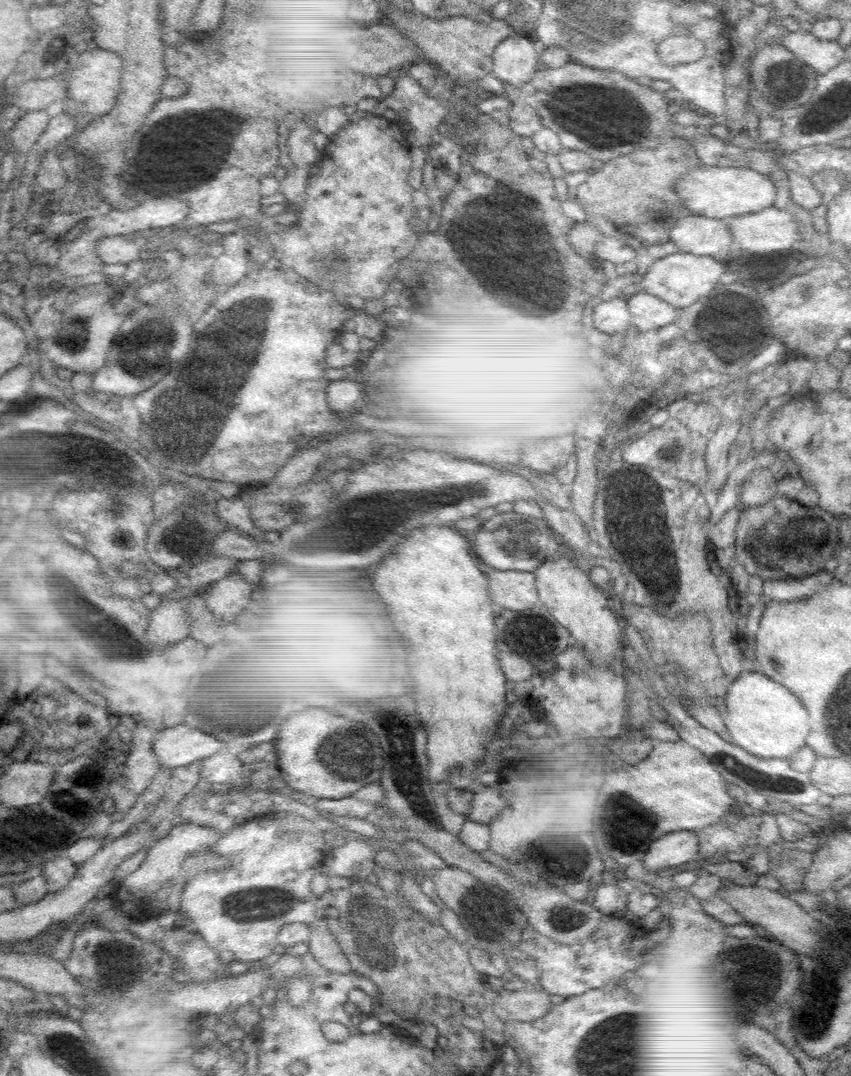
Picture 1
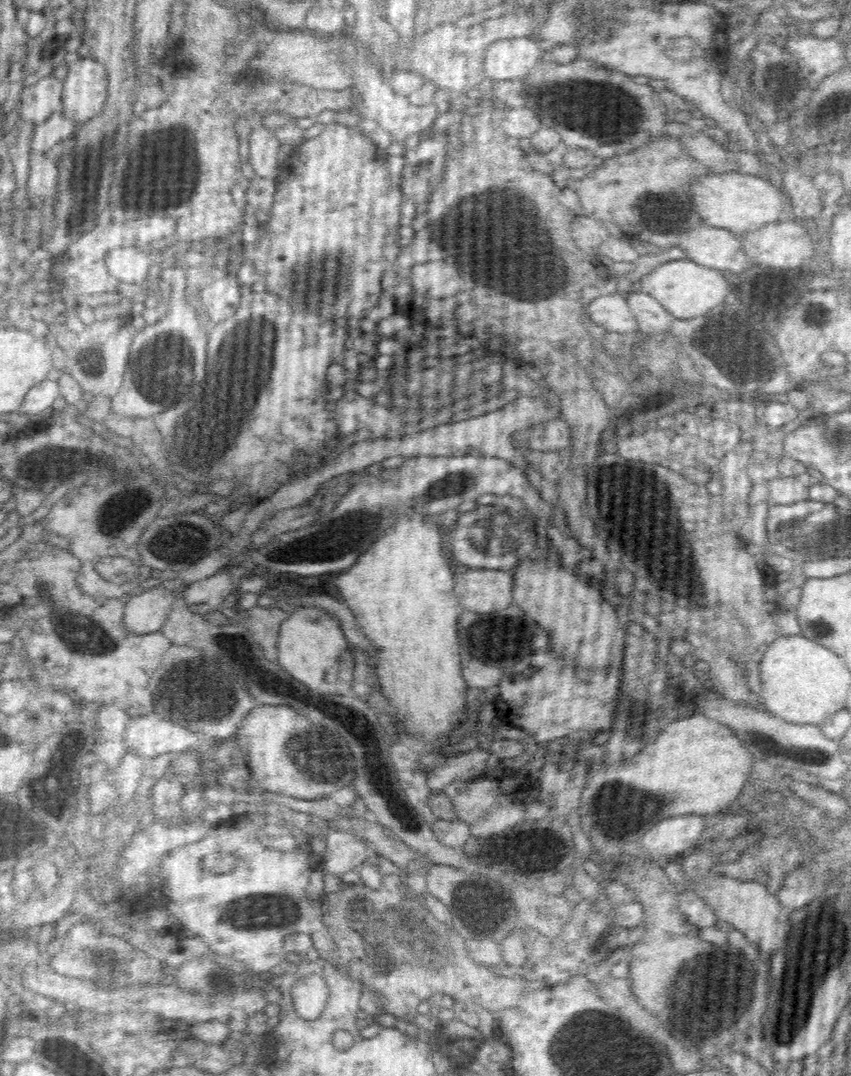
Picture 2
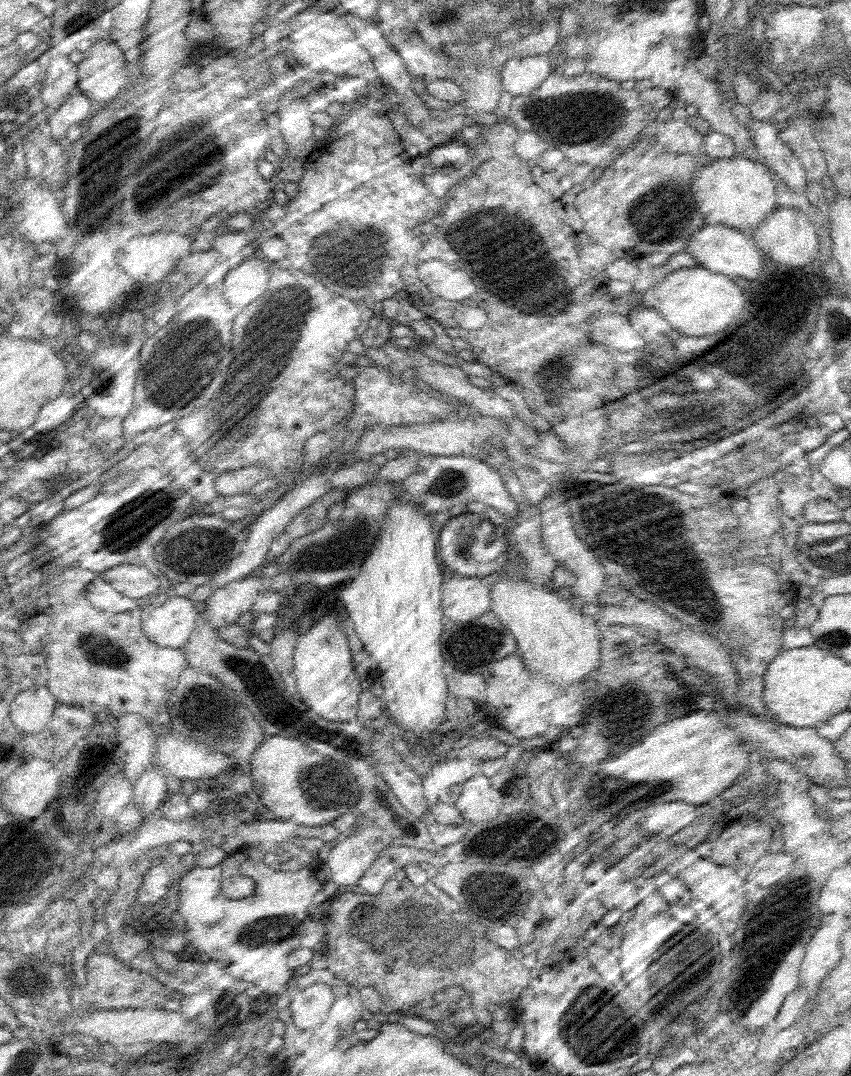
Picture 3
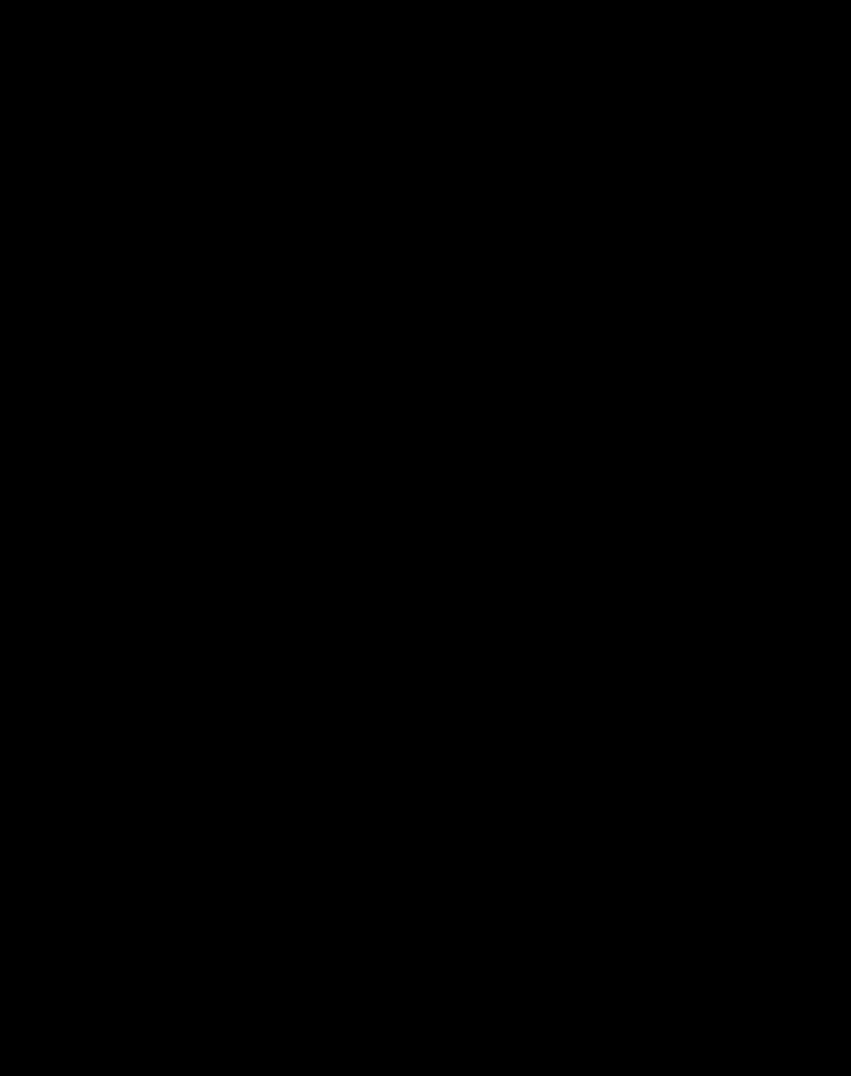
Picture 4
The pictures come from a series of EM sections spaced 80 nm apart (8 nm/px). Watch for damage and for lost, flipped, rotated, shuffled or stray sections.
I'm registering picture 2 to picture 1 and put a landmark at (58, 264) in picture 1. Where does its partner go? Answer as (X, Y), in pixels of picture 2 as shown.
(69, 280)

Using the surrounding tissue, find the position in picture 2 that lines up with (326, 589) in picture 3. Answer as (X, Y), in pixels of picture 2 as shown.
(313, 576)

